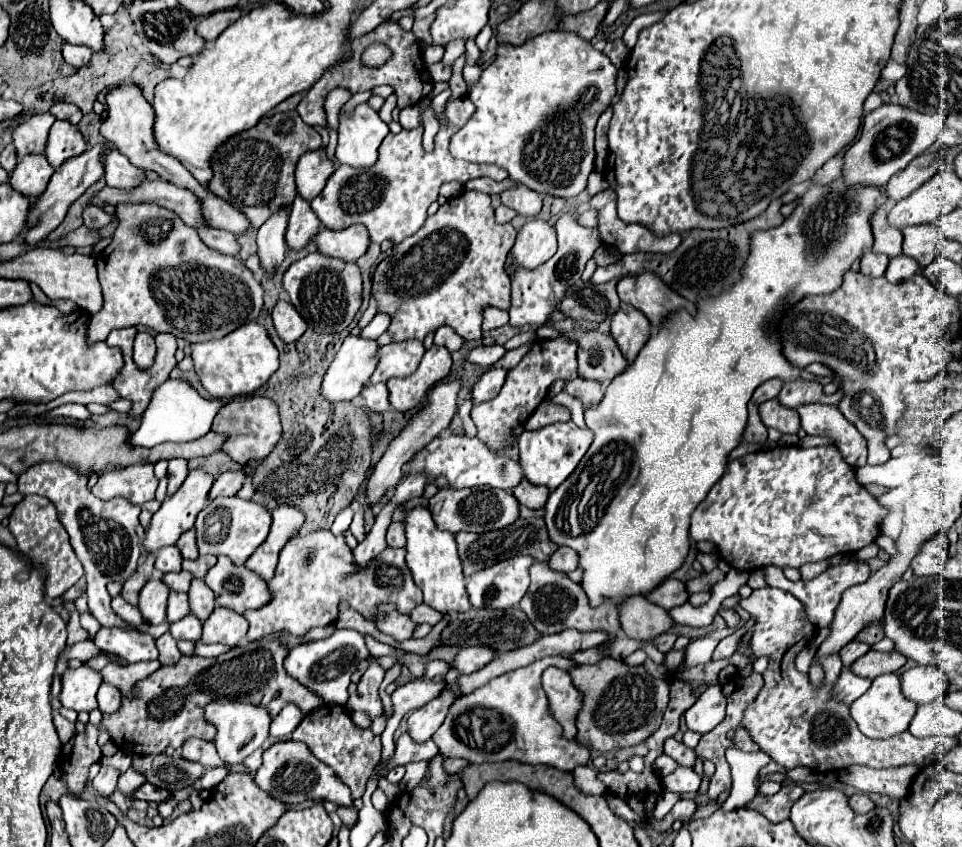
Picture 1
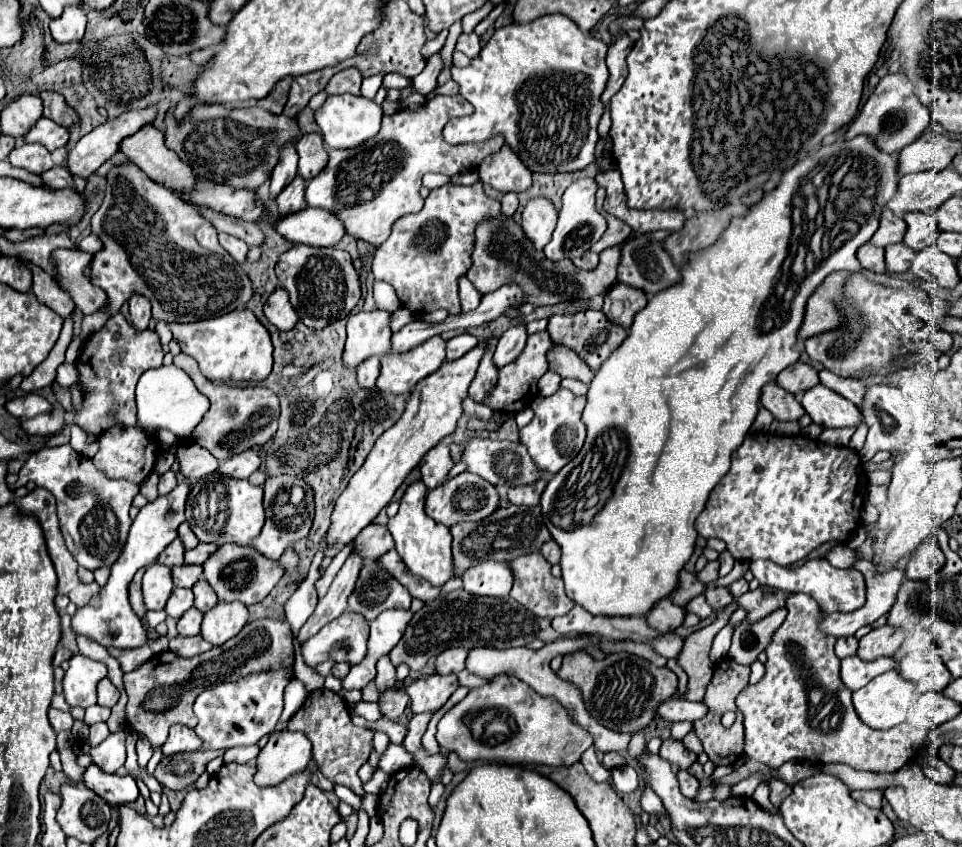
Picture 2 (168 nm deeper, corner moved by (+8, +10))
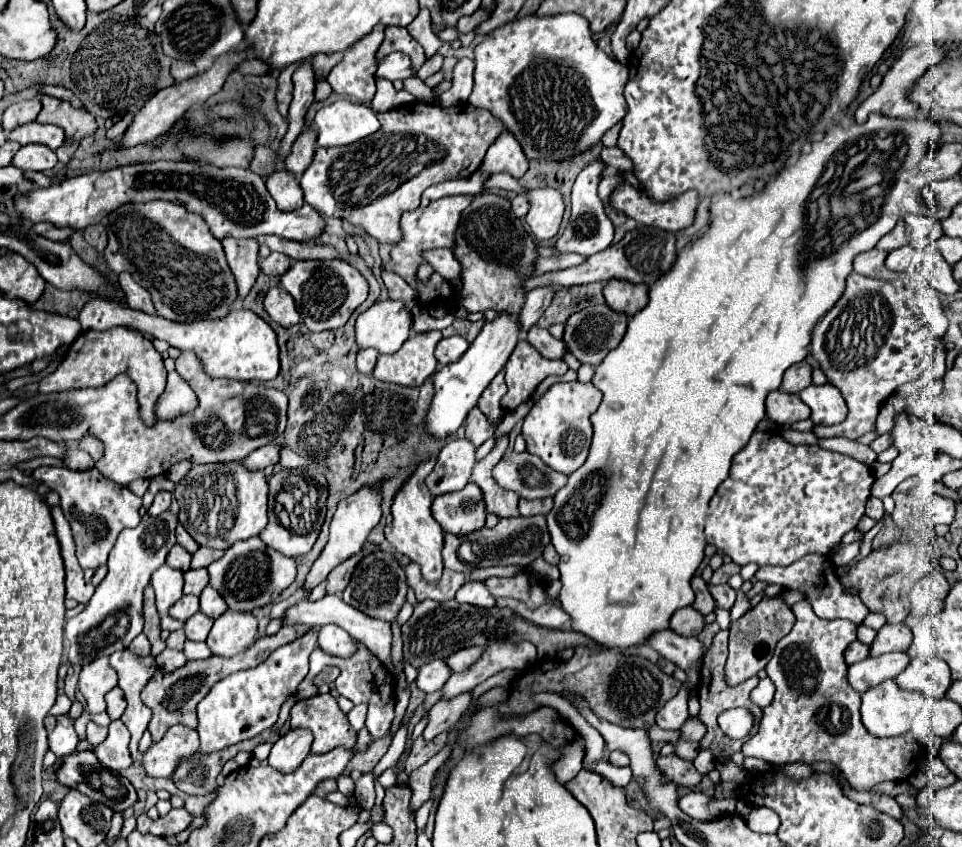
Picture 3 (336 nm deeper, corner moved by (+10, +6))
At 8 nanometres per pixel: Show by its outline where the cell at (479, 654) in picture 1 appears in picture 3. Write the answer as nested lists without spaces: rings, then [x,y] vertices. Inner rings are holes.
[[[434,660],[434,662],[428,662],[424,666],[420,666],[418,670],[418,678],[416,678],[416,686],[422,690],[422,692],[436,692],[440,690],[446,680],[450,678],[450,670],[448,666],[444,666],[444,660]]]

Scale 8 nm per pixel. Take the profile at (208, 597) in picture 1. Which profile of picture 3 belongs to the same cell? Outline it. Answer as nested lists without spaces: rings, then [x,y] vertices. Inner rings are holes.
[[[206,586],[204,594],[200,596],[200,610],[216,620],[218,616],[222,616],[228,610],[228,606],[226,606],[224,598],[212,586]]]

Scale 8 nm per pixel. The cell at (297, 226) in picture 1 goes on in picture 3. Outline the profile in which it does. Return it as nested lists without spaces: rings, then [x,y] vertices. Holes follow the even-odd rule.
[[[276,170],[272,176],[268,176],[266,186],[280,210],[296,210],[306,204],[298,178],[288,170]]]

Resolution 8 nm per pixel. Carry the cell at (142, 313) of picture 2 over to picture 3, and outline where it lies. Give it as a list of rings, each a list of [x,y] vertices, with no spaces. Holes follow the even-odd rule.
[[[126,272],[120,274],[118,282],[126,292],[126,302],[128,302],[130,308],[142,310],[146,314],[154,314],[154,304],[152,304],[152,298],[150,298],[148,290],[144,290],[138,282],[134,282],[134,278],[130,274],[126,274]]]

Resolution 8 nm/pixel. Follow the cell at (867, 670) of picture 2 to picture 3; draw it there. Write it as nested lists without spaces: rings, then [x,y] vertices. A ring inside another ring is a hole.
[[[890,652],[878,658],[870,656],[848,668],[848,682],[856,692],[866,692],[884,680],[894,680],[908,664],[910,656],[906,652]]]

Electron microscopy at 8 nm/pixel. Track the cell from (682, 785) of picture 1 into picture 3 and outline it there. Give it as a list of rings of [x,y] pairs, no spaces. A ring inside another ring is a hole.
[[[690,790],[688,794],[682,796],[680,800],[680,810],[684,810],[688,816],[700,820],[700,822],[712,822],[716,818],[722,818],[726,814],[732,814],[736,808],[736,800],[734,798],[708,798],[702,792]]]

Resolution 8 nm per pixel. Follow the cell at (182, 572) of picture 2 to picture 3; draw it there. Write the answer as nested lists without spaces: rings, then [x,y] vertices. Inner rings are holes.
[[[202,568],[202,570],[188,570],[184,574],[184,594],[194,594],[194,596],[200,596],[202,590],[208,586],[210,578],[208,578],[208,570]]]

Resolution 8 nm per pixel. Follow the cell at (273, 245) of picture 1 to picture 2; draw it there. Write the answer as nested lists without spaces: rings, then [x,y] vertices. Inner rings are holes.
[[[286,144],[282,148],[282,158],[280,158],[278,166],[274,168],[272,182],[270,182],[270,198],[278,198],[278,194],[284,190],[284,186],[290,184],[290,180],[294,180],[294,176],[296,176],[294,154],[296,154],[294,144]]]

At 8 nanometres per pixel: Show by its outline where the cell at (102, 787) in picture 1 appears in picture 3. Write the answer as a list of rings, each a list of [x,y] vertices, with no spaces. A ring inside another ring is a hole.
[[[114,720],[110,724],[108,738],[100,746],[90,746],[88,742],[78,742],[78,750],[96,752],[96,756],[100,758],[100,762],[104,762],[104,766],[118,772],[118,770],[124,770],[132,764],[128,742],[130,742],[128,728],[120,720]]]

